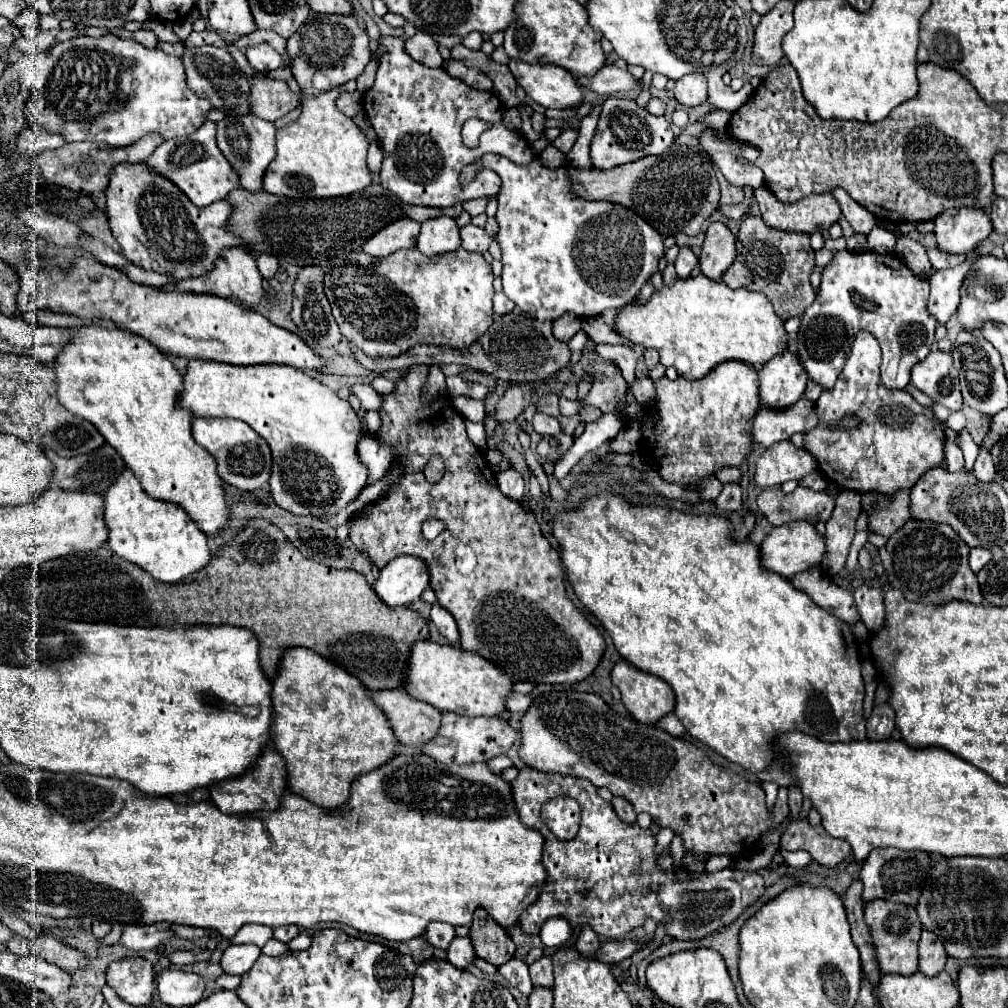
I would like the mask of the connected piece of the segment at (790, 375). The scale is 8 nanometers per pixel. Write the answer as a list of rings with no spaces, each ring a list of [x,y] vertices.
[[[786,350],[760,368],[760,400],[770,408],[786,408],[798,402],[806,390],[808,378],[798,362],[798,354]]]

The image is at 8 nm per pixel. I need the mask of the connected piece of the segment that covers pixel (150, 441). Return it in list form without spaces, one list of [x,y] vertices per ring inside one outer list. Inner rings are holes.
[[[74,326],[70,340],[62,348],[58,360],[54,360],[56,372],[56,398],[72,414],[92,422],[98,432],[106,438],[114,450],[122,456],[126,466],[136,474],[142,488],[152,496],[168,502],[180,504],[204,530],[204,534],[214,534],[226,526],[228,504],[224,500],[222,480],[216,474],[214,458],[200,448],[190,432],[190,412],[176,406],[178,394],[182,390],[182,376],[172,366],[170,358],[164,356],[152,342],[142,336],[120,328],[104,326]]]

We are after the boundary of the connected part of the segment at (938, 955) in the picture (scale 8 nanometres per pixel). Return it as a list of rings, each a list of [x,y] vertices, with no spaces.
[[[922,930],[918,942],[918,954],[920,954],[920,972],[924,972],[926,976],[936,976],[944,970],[948,954],[934,932]]]

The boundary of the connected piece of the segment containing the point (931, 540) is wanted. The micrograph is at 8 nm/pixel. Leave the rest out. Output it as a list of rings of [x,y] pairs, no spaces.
[[[910,520],[902,530],[896,530],[880,548],[880,558],[886,568],[888,580],[908,600],[922,604],[942,604],[950,600],[964,600],[982,604],[982,592],[976,574],[968,564],[970,548],[946,524]]]

